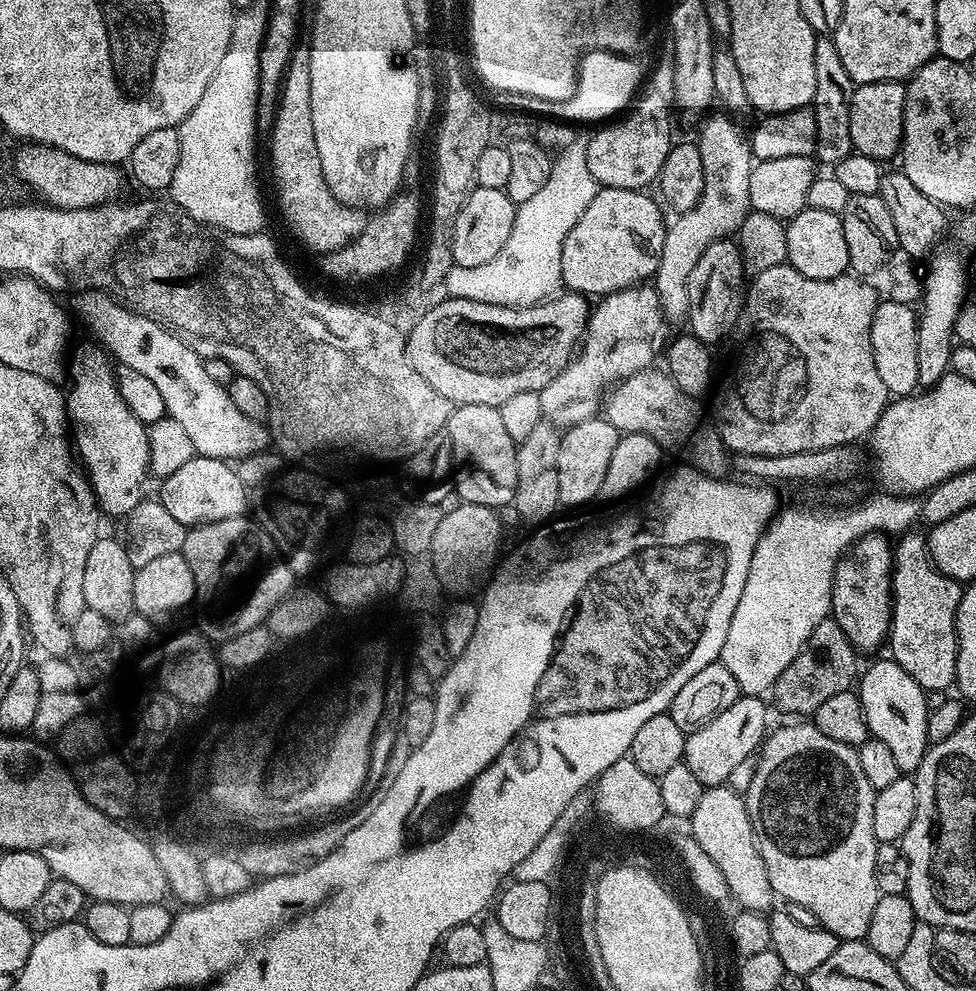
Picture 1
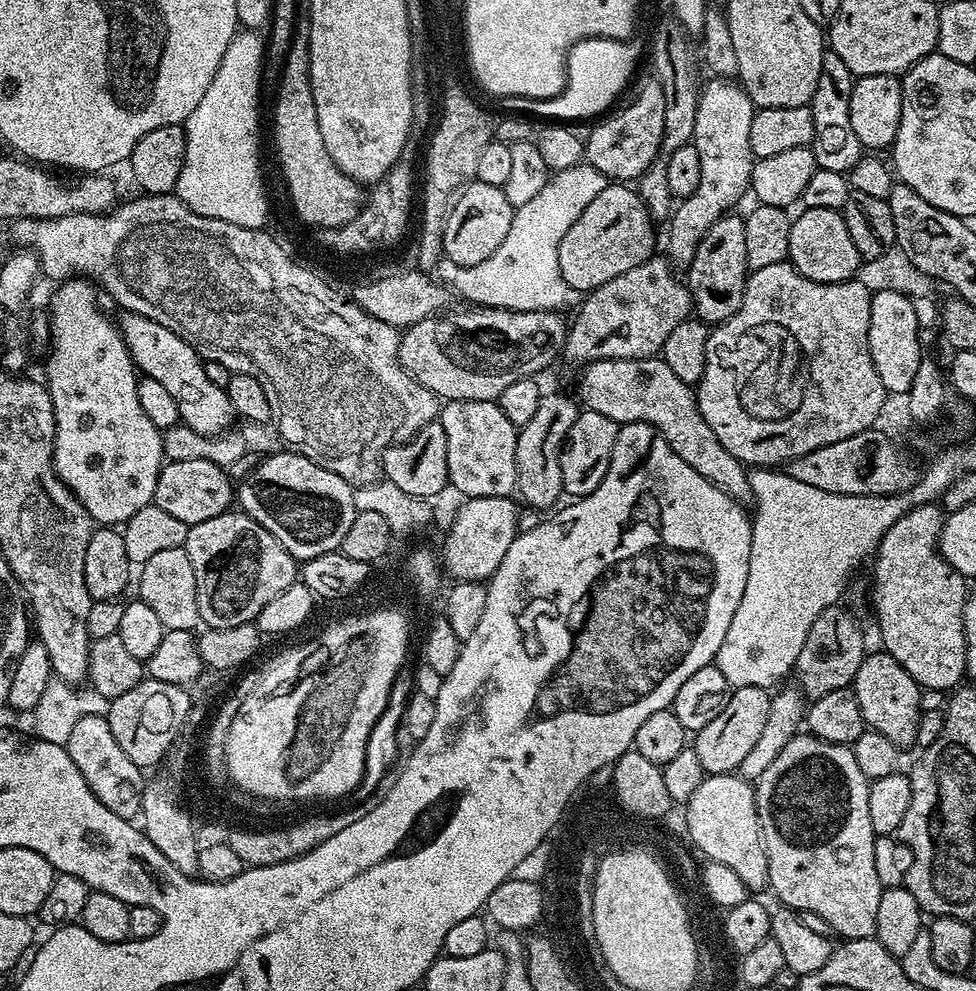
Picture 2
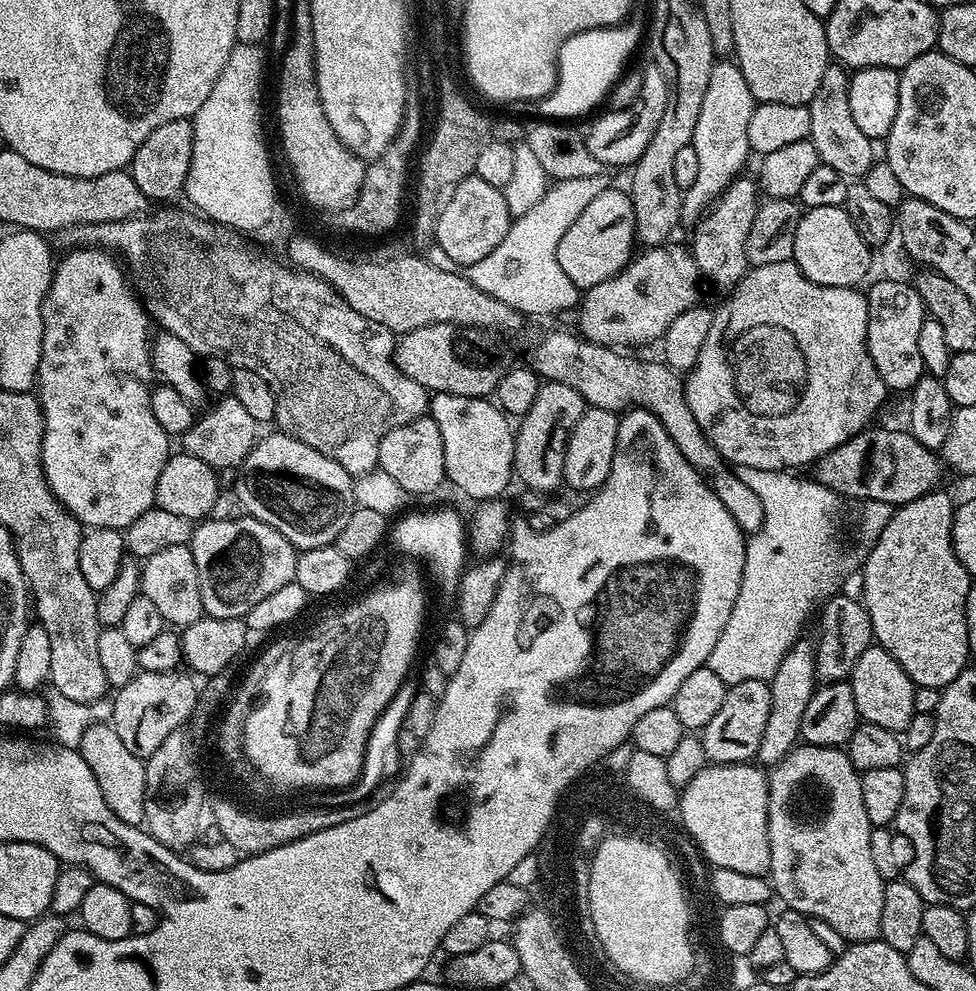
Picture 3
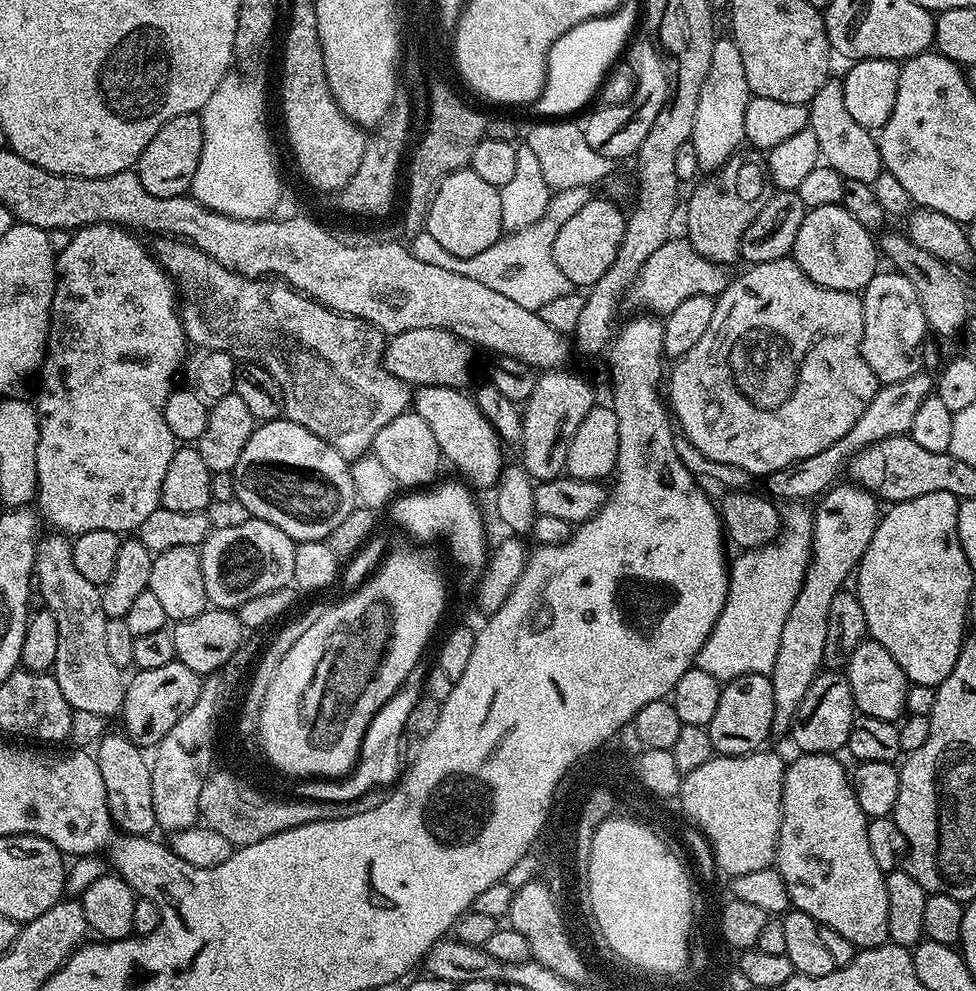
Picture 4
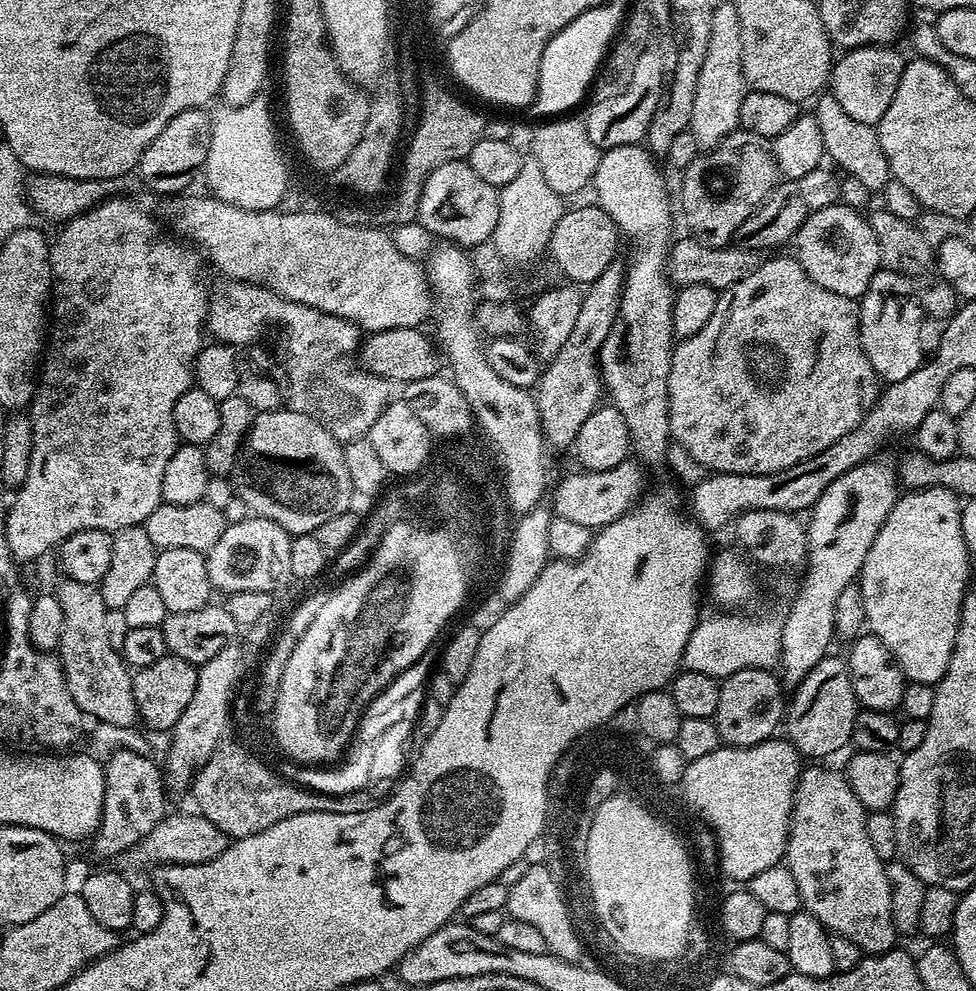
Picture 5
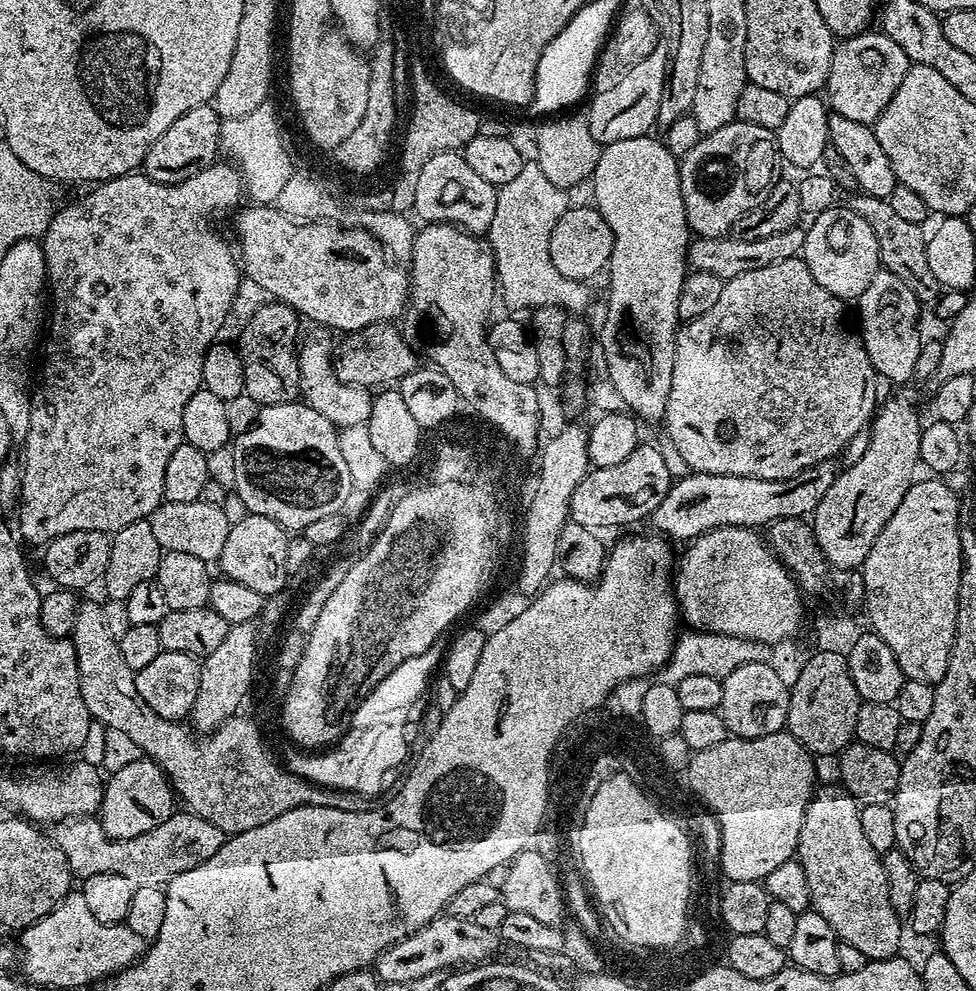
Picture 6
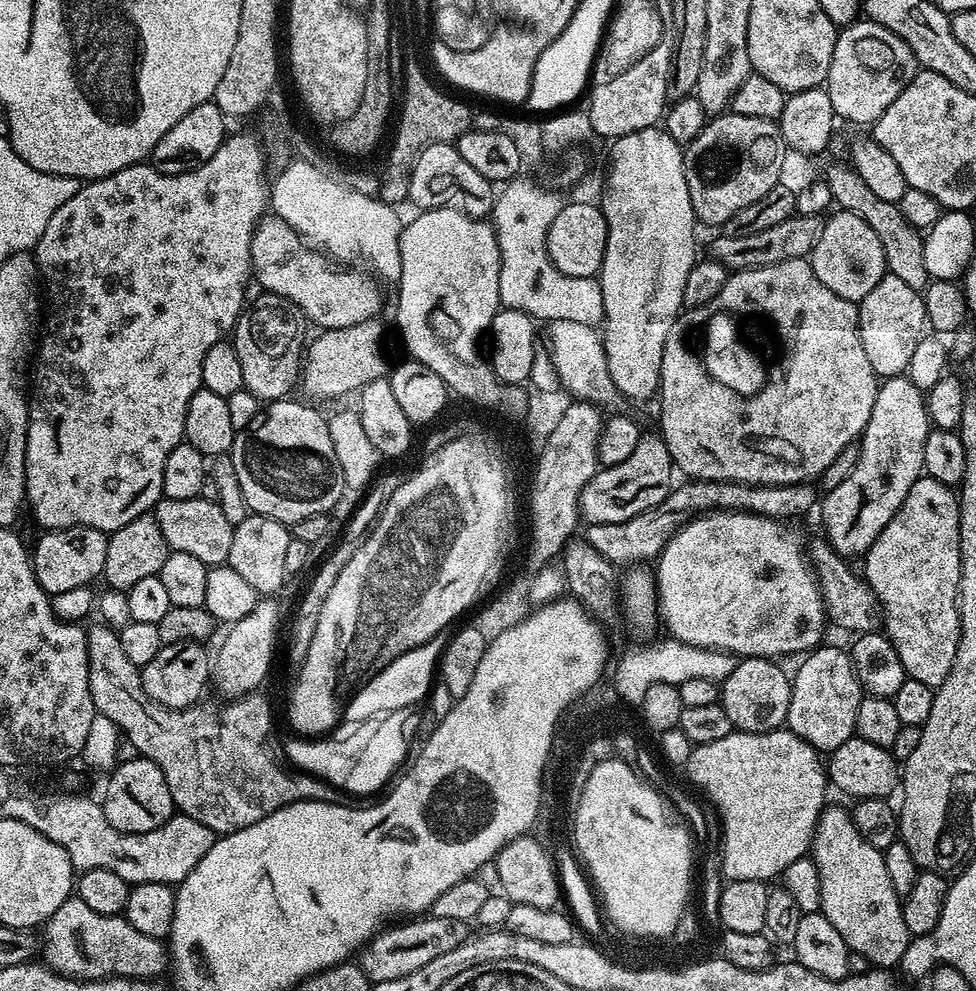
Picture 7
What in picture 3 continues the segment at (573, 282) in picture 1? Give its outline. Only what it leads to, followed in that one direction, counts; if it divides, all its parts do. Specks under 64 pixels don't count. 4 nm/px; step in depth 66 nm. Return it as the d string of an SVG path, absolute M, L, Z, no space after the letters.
M610 186L602 190L602 194L578 214L574 226L562 234L562 242L558 242L558 266L562 266L574 286L587 290L619 274L634 259L637 248L632 197L627 191L619 192L616 186Z

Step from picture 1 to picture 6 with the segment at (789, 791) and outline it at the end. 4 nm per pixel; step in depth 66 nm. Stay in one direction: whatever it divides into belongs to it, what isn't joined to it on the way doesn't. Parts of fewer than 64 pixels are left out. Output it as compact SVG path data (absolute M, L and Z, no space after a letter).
M821 787L806 806L794 859L806 870L811 911L822 914L840 942L850 942L868 960L885 960L901 951L902 917L890 906L890 890L881 853L870 846L860 821L861 805L843 787Z

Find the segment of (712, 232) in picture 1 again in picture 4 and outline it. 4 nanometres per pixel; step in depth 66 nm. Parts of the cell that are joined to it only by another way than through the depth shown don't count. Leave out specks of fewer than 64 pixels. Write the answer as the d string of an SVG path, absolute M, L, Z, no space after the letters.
M717 38L706 82L702 82L702 94L698 94L698 110L694 113L694 130L690 141L698 154L701 173L707 174L721 168L728 159L737 155L739 148L736 147L745 143L744 123L749 99L746 69L742 67L742 54L738 54L735 40Z

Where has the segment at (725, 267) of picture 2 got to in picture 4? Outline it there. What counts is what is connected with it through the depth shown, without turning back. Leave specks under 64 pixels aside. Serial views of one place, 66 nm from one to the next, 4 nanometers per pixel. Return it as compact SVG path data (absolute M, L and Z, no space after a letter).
M737 154L715 172L707 173L696 186L688 196L688 213L684 216L684 224L688 227L686 239L698 254L702 254L702 258L732 266L740 260L740 243L742 234L746 234L746 226L758 218L758 210L762 210L770 192L765 165Z

